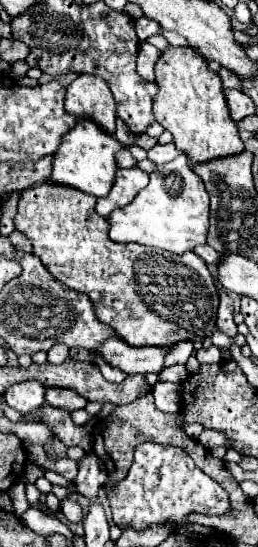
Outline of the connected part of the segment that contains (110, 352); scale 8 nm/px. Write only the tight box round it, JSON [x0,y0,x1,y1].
[97,336,169,374]

